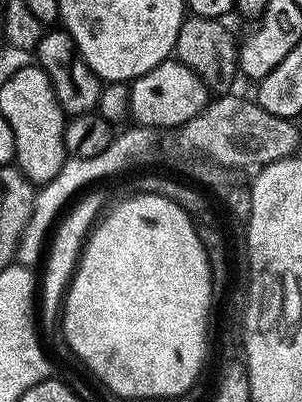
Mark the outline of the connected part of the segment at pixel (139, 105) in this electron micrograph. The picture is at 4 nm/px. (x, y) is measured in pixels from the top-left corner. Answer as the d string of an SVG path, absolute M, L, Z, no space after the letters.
M169 58L149 74L141 74L129 84L129 116L136 125L145 128L172 128L178 130L189 118L196 116L209 103L209 89L189 66L185 66L178 58Z

